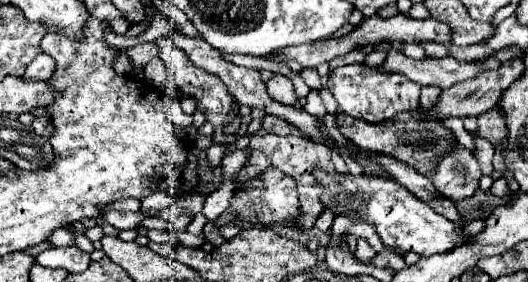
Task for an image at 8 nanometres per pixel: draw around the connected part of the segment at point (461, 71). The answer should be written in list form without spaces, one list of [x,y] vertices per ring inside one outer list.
[[[392,48],[378,66],[380,72],[400,72],[408,80],[418,82],[422,86],[438,86],[442,90],[450,88],[454,82],[462,82],[474,72],[482,72],[482,68],[490,68],[494,64],[494,58],[488,58],[484,62],[458,62],[452,56],[444,58],[422,58],[414,60],[404,54],[400,54],[396,48]]]

